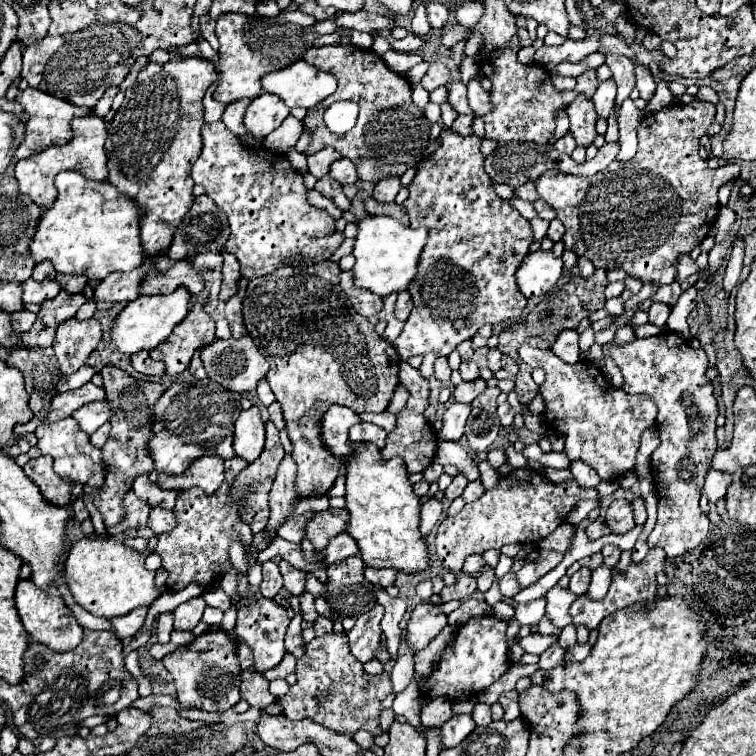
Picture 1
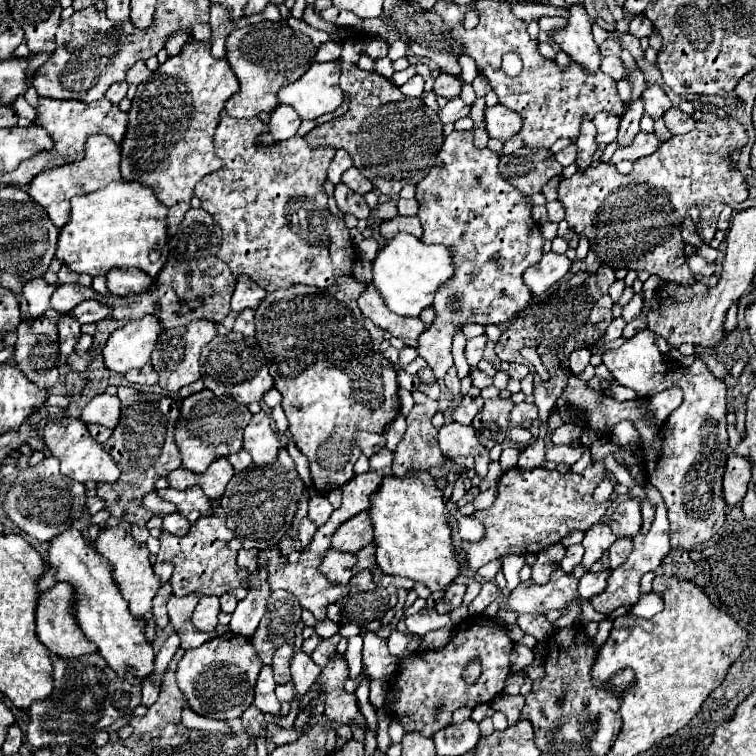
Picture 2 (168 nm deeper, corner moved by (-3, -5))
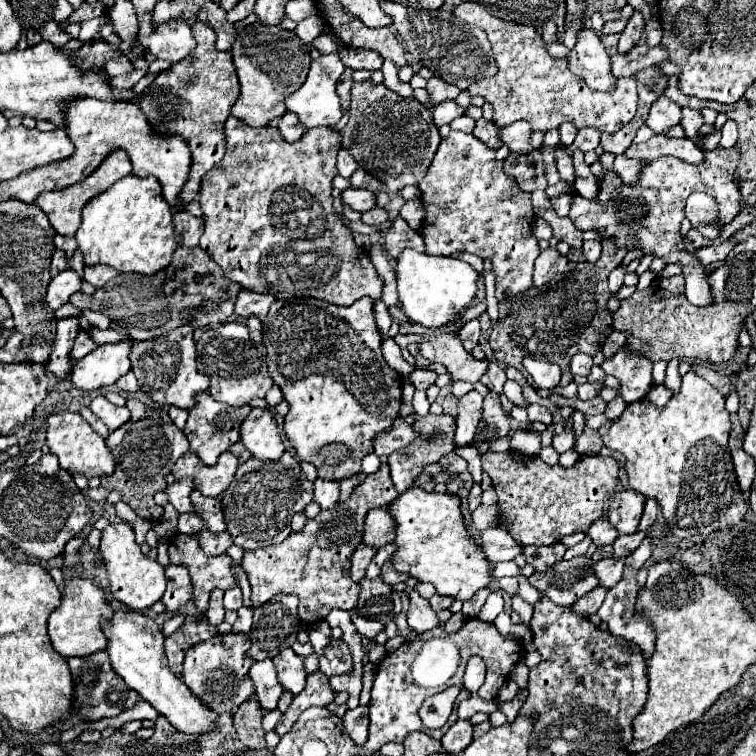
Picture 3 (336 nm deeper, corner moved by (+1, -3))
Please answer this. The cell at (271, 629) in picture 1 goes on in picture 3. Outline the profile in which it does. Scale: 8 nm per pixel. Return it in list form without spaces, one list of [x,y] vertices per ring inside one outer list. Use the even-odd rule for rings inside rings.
[[[285,648],[273,658],[273,664],[277,668],[277,678],[279,684],[289,690],[289,692],[301,692],[305,688],[305,676],[307,672],[303,670],[303,658],[293,652],[293,648]]]

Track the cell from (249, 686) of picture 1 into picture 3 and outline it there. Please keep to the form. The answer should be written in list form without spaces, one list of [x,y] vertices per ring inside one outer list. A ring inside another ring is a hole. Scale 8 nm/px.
[[[261,660],[255,662],[249,670],[249,676],[253,680],[255,686],[255,696],[261,704],[263,710],[275,710],[279,696],[283,692],[281,684],[277,682],[277,674],[275,674],[275,666],[271,660]]]

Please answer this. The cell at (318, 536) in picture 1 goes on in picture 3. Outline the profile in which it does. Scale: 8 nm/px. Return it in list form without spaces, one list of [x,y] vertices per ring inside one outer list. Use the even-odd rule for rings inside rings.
[[[373,508],[367,512],[361,542],[371,548],[381,548],[393,542],[393,520],[389,520],[389,512],[385,512],[385,508]]]

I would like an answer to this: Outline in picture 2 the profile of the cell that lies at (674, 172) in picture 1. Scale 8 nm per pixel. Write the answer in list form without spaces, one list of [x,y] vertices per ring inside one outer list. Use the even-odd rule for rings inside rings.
[[[719,118],[715,124],[711,122],[697,122],[697,128],[673,136],[669,142],[663,142],[661,148],[645,158],[639,158],[629,174],[619,174],[615,164],[599,164],[597,168],[589,168],[587,172],[577,172],[569,180],[561,180],[559,184],[559,200],[563,202],[567,216],[565,220],[571,222],[571,228],[579,234],[589,238],[591,250],[597,250],[601,246],[601,262],[611,268],[629,268],[629,270],[647,270],[649,274],[657,274],[661,280],[677,282],[683,286],[693,286],[695,276],[687,266],[685,254],[683,254],[683,218],[687,216],[687,210],[693,202],[701,204],[703,210],[703,224],[705,232],[717,230],[717,218],[723,210],[723,206],[739,206],[743,200],[747,200],[747,182],[733,166],[731,156],[735,152],[741,152],[741,148],[747,144],[745,128],[735,120],[723,120]]]

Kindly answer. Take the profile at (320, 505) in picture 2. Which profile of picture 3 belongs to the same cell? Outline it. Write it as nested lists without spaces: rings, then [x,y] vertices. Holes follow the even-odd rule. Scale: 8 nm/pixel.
[[[321,478],[315,480],[315,502],[321,510],[331,510],[339,498],[339,482],[325,482]]]

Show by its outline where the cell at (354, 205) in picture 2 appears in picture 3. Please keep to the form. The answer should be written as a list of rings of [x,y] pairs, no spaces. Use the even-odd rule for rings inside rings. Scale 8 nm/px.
[[[347,188],[341,192],[341,200],[343,204],[347,204],[351,210],[357,210],[357,212],[367,212],[375,206],[375,194],[369,190]]]

